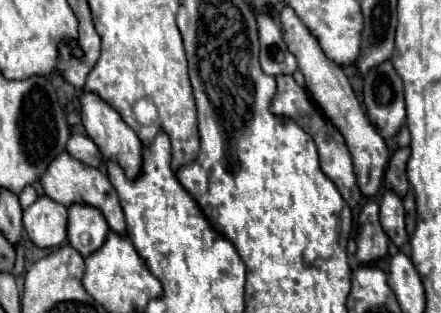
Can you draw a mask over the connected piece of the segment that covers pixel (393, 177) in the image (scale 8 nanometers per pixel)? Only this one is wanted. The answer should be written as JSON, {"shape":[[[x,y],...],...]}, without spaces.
{"shape":[[[404,147],[404,149],[398,149],[392,159],[390,159],[390,165],[388,165],[388,171],[386,171],[386,177],[384,177],[384,185],[392,191],[396,191],[400,197],[404,197],[408,193],[408,179],[406,179],[406,163],[408,163],[408,157],[410,157],[410,149]]]}

